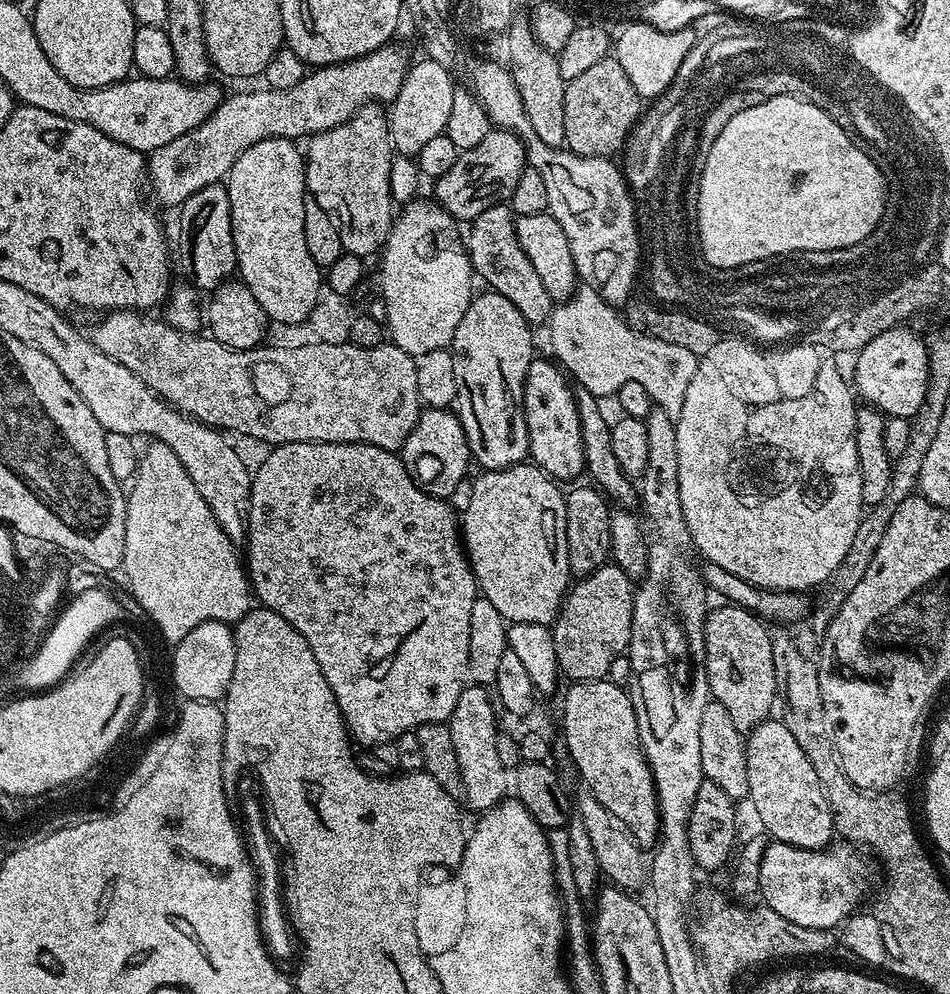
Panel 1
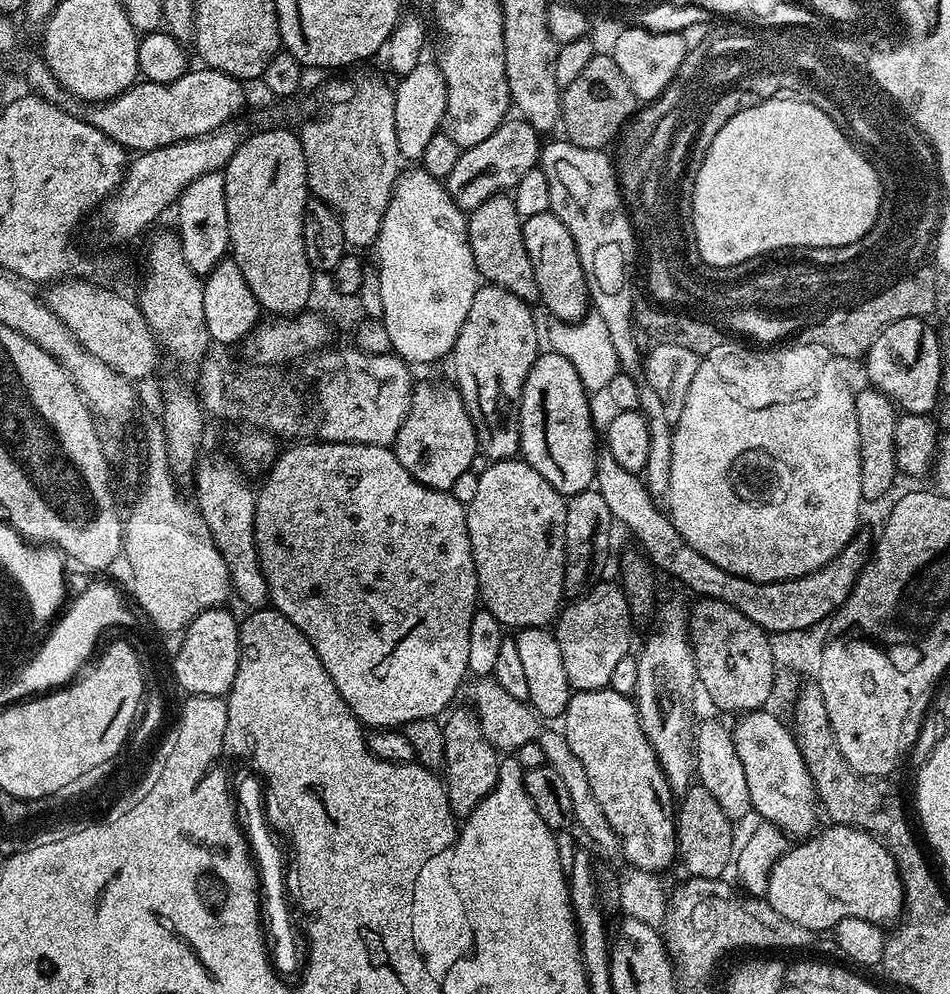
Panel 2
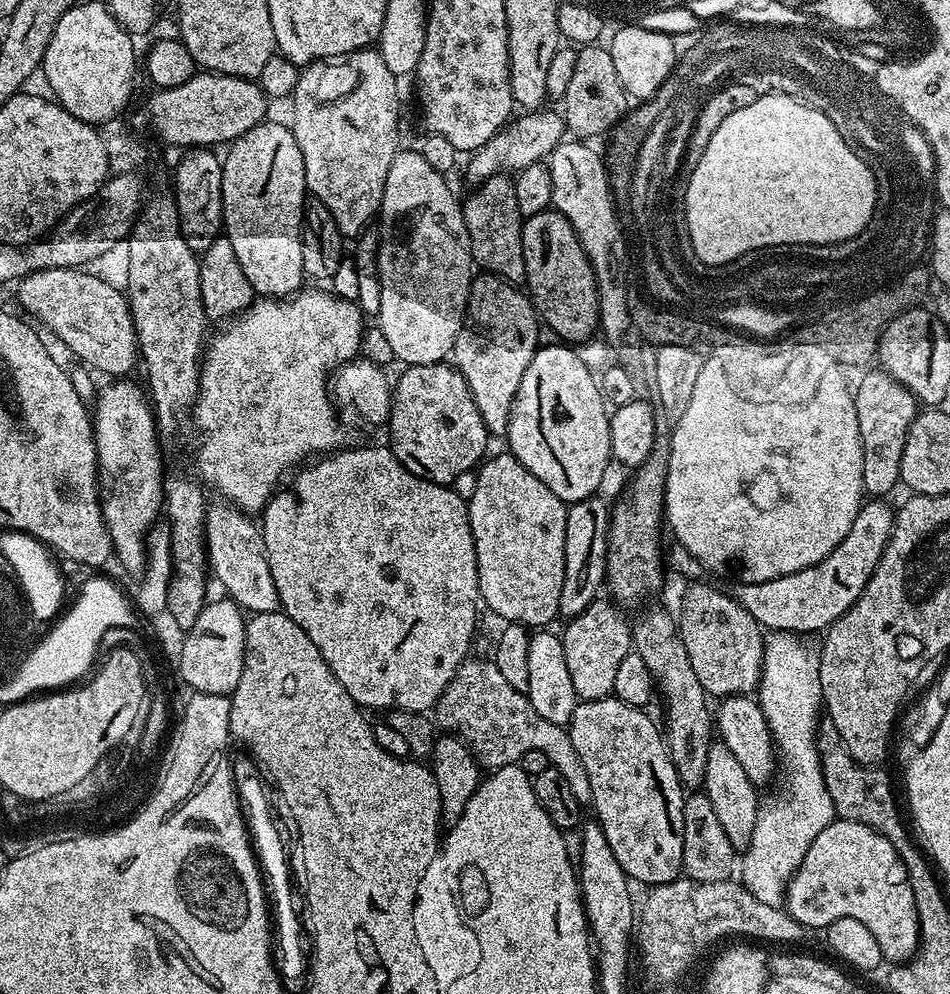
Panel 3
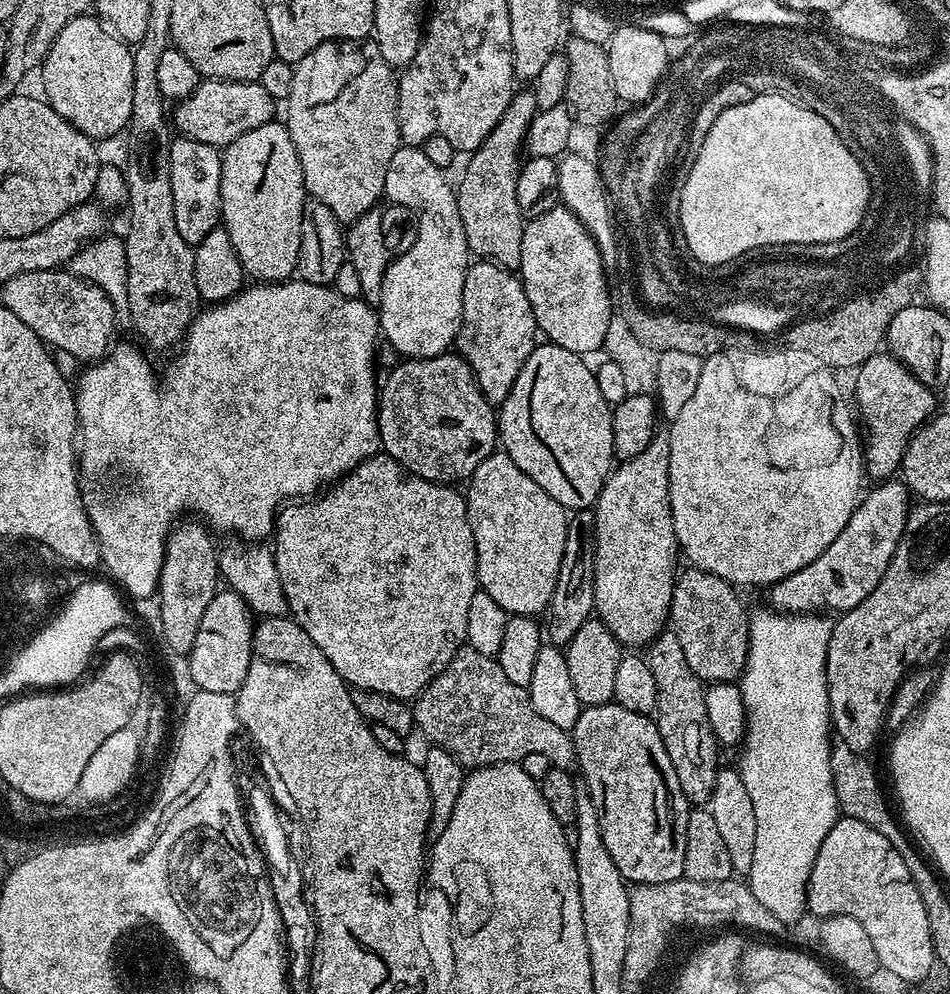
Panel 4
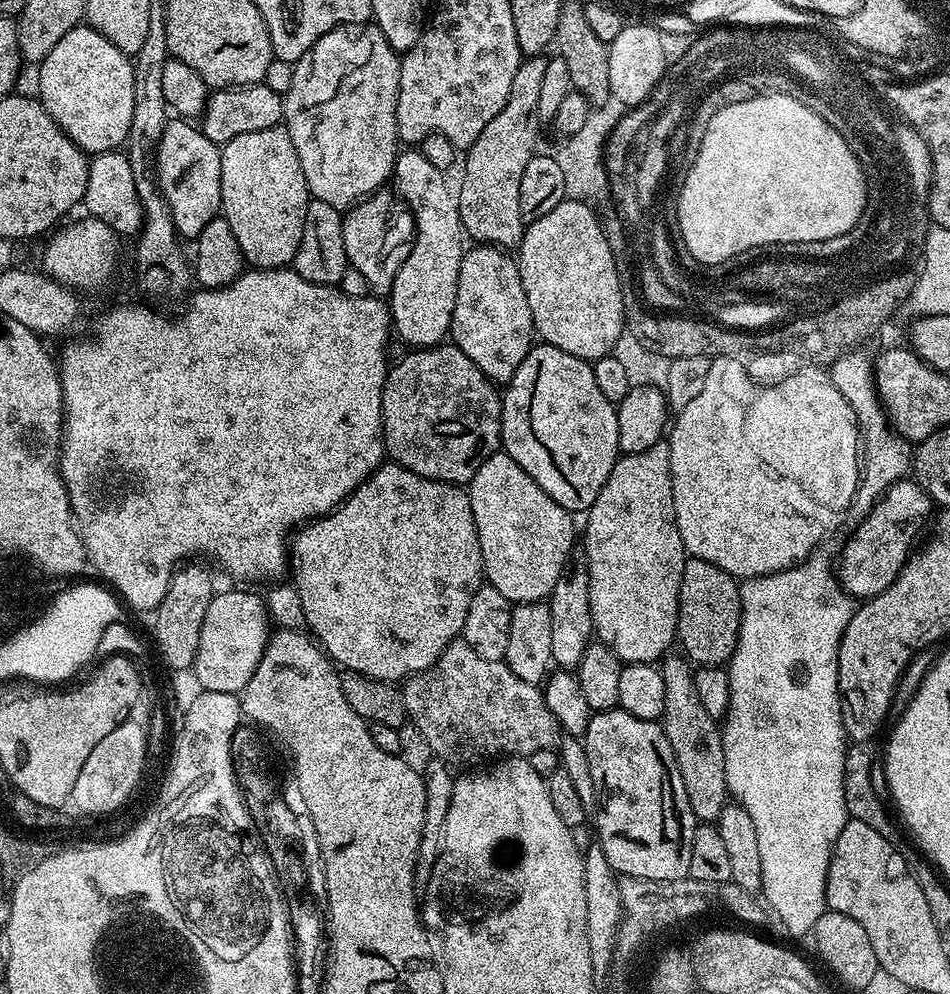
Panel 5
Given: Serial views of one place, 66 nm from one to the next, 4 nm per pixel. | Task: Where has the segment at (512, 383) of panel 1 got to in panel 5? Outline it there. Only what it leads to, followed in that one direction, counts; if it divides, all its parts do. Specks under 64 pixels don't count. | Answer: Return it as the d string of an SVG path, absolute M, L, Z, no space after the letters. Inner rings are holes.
M472 246L465 251L461 262L461 269L458 270L457 282L457 298L456 305L453 308L452 324L450 329L451 343L462 350L462 354L466 354L466 358L470 358L470 362L474 362L474 366L478 366L478 370L482 370L482 374L486 374L486 378L491 380L497 386L507 385L508 381L514 378L514 374L518 370L518 366L522 362L522 358L526 358L526 354L534 347L534 329L532 326L532 315L530 314L530 302L526 302L526 290L522 286L522 278L520 277L520 265L515 259L512 260L507 251L503 248L495 246Z

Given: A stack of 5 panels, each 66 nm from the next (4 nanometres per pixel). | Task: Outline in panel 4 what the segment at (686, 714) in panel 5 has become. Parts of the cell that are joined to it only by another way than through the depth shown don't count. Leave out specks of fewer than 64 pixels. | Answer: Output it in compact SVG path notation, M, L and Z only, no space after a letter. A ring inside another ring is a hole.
M671 630L661 632L647 645L646 659L650 671L654 673L654 682L658 685L654 719L658 734L662 734L662 746L666 746L666 754L670 754L674 774L678 774L678 786L682 786L682 794L687 798L689 805L707 805L714 794L714 786L718 782L722 767L722 748L710 726L710 717L706 715L706 684L690 670L685 651Z

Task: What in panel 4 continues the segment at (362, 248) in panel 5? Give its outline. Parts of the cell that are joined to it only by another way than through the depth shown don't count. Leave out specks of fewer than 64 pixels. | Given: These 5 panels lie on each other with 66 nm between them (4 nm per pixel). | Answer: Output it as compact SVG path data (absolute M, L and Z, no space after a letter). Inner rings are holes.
M380 206L372 208L346 228L346 260L354 266L354 270L358 270L358 278L362 278L363 299L369 302L379 301L383 278L392 260L410 250L416 241L415 231L410 230L414 214L409 208L392 206L389 212L383 212L382 209Z

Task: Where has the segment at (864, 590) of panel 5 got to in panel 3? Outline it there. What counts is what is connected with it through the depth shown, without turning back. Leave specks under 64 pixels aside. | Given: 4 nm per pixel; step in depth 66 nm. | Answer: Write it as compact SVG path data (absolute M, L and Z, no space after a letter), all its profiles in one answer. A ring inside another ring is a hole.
M880 498L861 503L854 526L850 526L846 538L842 538L842 542L838 542L838 546L834 546L834 550L830 550L822 562L782 578L770 578L770 582L737 583L735 600L750 612L764 630L789 634L823 633L838 617L846 614L862 590L866 590L866 582L870 582L882 558L882 550L886 550L894 512L884 503Z

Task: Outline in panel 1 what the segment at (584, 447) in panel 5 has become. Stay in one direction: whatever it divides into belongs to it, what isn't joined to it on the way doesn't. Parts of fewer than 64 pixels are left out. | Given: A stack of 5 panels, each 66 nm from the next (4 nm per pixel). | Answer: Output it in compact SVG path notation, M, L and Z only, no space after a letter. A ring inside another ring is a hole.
M533 359L524 379L528 455L531 463L537 464L553 480L565 482L564 480L572 480L579 472L585 471L584 443L573 389L571 387L568 389L569 381L562 375L561 369L551 359L548 360Z

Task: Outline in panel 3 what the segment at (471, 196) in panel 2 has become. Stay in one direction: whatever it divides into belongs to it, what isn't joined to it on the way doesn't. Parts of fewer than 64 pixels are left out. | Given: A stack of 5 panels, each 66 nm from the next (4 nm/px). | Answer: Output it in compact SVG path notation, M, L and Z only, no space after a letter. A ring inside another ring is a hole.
M528 110L517 115L503 130L496 132L486 146L467 157L468 165L464 168L464 176L469 180L469 185L479 186L484 180L492 176L501 175L502 170L515 174L521 172L526 166L534 166L547 161L552 151L562 143L566 136L566 125L563 115L559 111Z

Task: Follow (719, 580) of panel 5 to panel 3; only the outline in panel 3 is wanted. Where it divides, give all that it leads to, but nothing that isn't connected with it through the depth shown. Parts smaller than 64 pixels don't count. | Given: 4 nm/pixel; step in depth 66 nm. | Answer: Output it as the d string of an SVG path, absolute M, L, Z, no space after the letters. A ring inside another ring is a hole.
M694 582L688 586L680 612L676 614L677 628L690 666L704 692L711 697L751 695L760 685L764 630L731 593L726 594L704 583Z

